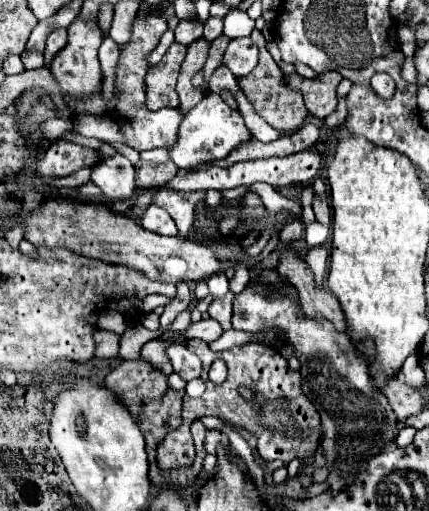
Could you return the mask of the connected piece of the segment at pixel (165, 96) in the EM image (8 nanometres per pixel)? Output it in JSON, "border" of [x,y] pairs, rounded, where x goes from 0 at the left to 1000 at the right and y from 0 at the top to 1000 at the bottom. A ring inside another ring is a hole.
{"border":[[[399,84],[371,127],[357,127],[338,151],[343,166],[343,213],[371,217],[380,209],[415,209],[417,188],[410,182],[410,160],[417,149],[417,127],[436,104],[431,88]]]}

